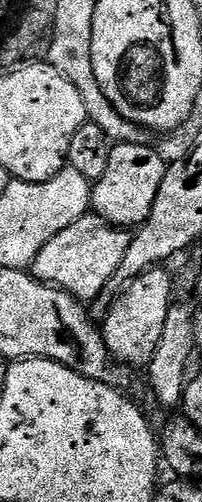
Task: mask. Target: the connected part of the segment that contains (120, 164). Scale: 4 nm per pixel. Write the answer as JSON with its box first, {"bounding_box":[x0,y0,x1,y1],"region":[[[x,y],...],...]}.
{"bounding_box":[91,144,168,230],"region":[[[117,144],[109,154],[109,170],[94,181],[91,190],[91,207],[94,215],[100,216],[115,228],[134,230],[149,218],[157,190],[161,190],[161,178],[165,178],[168,161],[151,144]]]}

